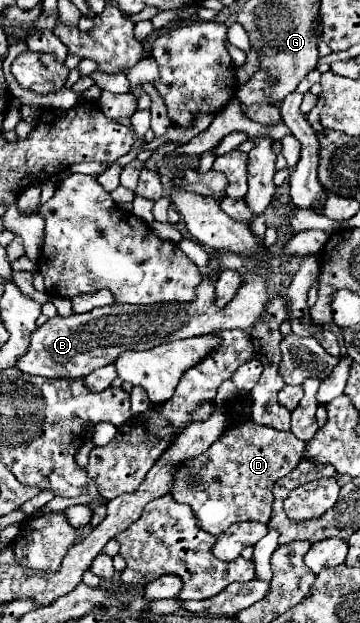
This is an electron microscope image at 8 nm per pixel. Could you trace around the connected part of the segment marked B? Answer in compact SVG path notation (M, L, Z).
M212 251L208 269L210 275L202 275L196 287L196 299L188 303L154 303L154 305L110 305L98 307L82 315L52 317L30 335L30 345L24 355L16 359L16 369L40 375L46 379L76 379L86 377L98 367L114 361L126 349L146 351L166 341L178 341L212 333L216 329L250 329L266 311L270 301L266 281L257 273L249 272L235 297L224 307L216 305L216 279L220 275L220 253Z

